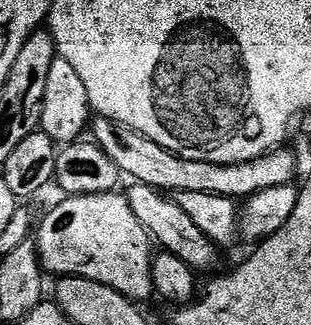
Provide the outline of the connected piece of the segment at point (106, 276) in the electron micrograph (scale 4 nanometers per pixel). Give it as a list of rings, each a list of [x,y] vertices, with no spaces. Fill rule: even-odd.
[[[125,192],[97,193],[96,195],[67,196],[46,218],[41,218],[36,229],[38,253],[42,256],[42,267],[47,274],[58,273],[68,277],[83,277],[96,283],[104,283],[130,301],[145,303],[155,296],[152,283],[152,238],[146,228],[136,219]]]

